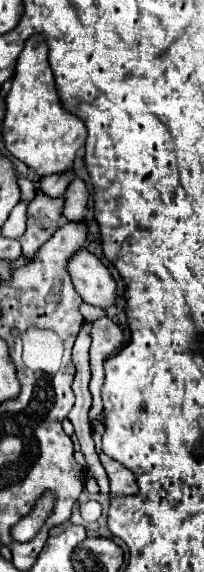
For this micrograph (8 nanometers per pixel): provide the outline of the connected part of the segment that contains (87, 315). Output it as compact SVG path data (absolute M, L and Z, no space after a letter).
M84 302L80 305L79 310L84 317L84 321L94 322L97 319L106 316L106 311L104 309L88 305Z

